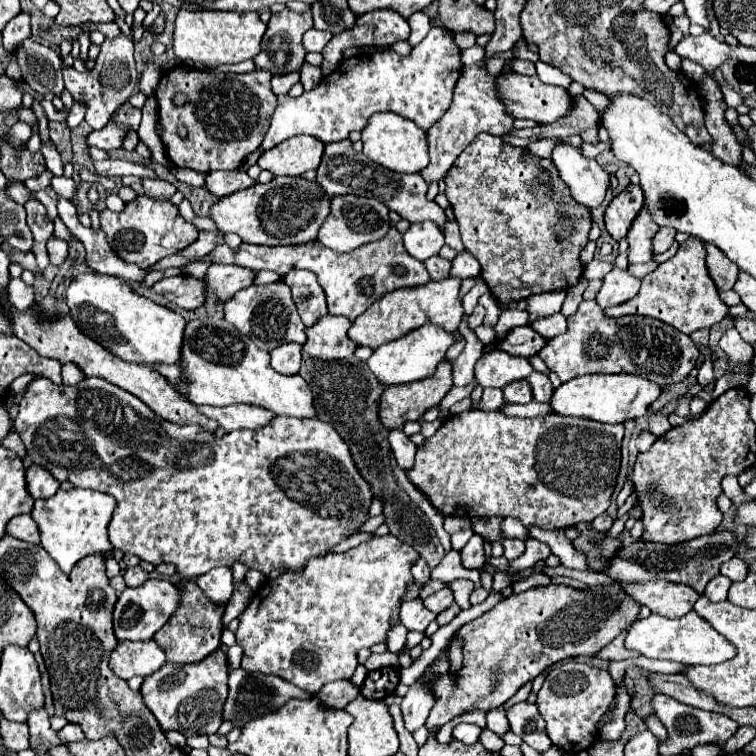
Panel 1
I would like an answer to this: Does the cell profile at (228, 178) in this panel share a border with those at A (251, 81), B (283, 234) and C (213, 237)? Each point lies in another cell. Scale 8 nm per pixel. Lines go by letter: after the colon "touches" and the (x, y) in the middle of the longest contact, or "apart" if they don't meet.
A: touches (223, 170)
B: touches (237, 190)
C: apart

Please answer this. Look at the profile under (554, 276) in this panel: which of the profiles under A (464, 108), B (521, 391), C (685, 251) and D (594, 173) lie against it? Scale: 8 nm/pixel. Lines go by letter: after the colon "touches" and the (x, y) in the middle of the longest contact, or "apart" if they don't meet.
A: touches (467, 145)
B: apart
C: apart
D: touches (567, 187)

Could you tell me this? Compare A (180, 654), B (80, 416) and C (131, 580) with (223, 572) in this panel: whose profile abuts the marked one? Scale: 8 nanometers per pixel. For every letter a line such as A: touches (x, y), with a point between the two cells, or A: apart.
A: touches (206, 594)
B: touches (214, 567)
C: apart

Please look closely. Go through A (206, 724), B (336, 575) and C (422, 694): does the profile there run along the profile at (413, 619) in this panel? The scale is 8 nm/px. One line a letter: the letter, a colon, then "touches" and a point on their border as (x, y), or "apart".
A: apart
B: touches (399, 609)
C: apart

